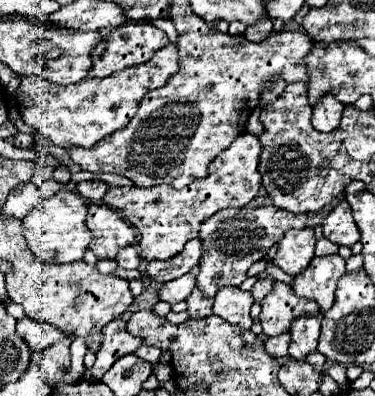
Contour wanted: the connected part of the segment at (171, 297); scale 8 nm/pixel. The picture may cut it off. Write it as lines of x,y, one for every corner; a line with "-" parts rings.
195,265
189,273
185,273
183,277
179,279
173,279
169,283
163,283
161,291
159,291
159,299
161,301
167,301
171,305
179,303
179,301
185,301
191,291
195,289
195,283
197,283
197,273
199,273
199,267

